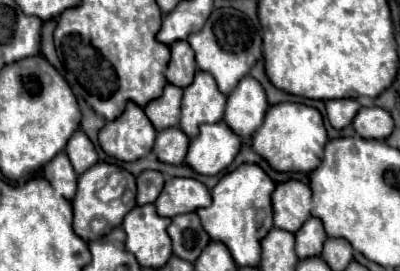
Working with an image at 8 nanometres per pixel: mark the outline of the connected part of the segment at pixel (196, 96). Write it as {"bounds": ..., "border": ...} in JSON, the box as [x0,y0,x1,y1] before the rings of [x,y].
{"bounds":[178,71,226,137],"border":[[[198,71],[194,81],[183,89],[182,119],[178,127],[188,137],[196,137],[202,123],[216,123],[222,119],[224,105],[226,95],[220,93],[214,77],[206,71]]]}

